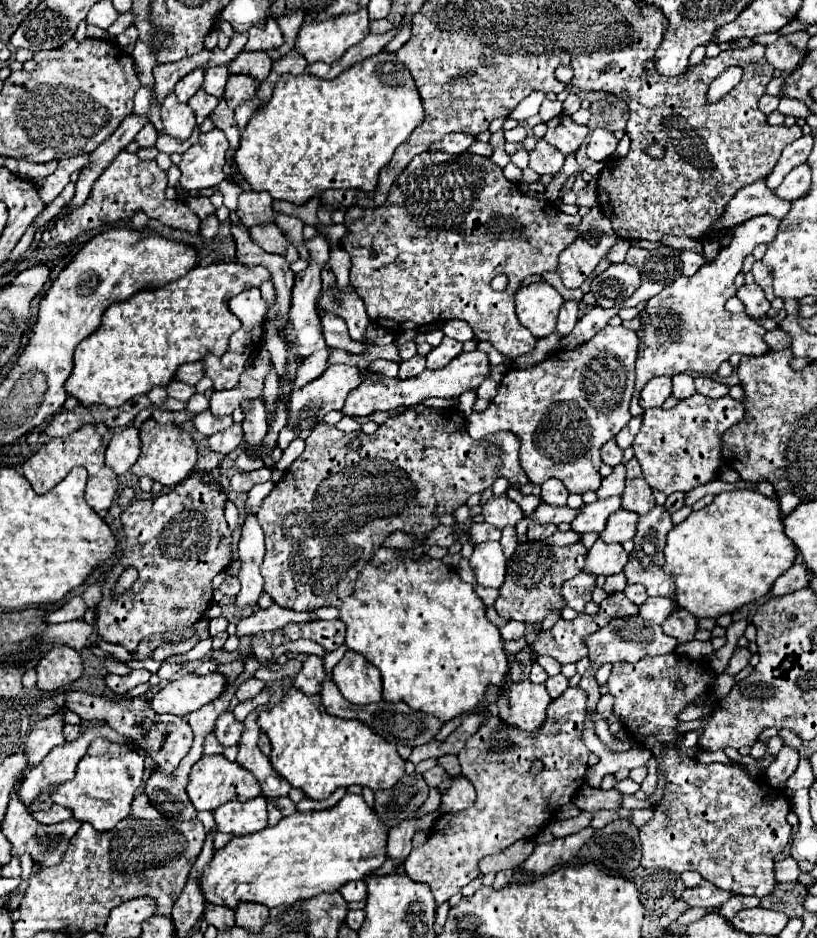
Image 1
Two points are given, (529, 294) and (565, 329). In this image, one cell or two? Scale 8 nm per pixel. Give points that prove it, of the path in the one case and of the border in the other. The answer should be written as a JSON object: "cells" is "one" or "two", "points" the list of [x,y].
{"cells":"two","points":[[555,332],[555,326],[558,320],[558,315],[560,309],[565,305],[565,301]]}

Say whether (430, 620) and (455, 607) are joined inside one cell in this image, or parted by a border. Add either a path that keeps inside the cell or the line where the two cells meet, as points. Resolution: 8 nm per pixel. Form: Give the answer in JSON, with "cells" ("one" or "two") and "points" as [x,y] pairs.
{"cells":"one","points":[[458,615]]}

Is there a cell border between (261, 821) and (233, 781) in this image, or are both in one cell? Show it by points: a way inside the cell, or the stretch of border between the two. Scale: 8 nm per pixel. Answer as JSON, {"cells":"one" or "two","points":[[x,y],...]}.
{"cells":"two","points":[[213,812],[220,805],[226,804],[228,801],[247,801],[261,794]]}

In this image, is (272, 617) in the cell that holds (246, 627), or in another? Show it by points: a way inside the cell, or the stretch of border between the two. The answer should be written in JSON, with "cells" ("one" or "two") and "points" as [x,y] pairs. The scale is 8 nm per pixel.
{"cells":"one","points":[[255,622]]}

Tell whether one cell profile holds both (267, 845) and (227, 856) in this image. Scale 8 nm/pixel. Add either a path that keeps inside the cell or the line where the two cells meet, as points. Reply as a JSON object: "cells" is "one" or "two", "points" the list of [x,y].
{"cells":"one","points":[[231,861]]}

